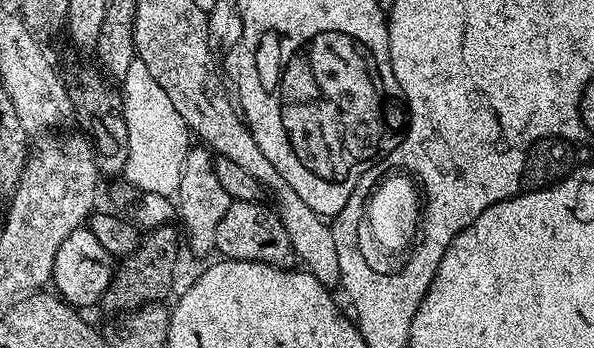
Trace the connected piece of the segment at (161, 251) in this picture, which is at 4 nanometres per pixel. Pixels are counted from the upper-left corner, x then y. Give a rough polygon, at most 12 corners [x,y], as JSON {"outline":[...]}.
{"outline":[[150,228],[116,265],[100,311],[156,304],[173,288],[179,232]]}

